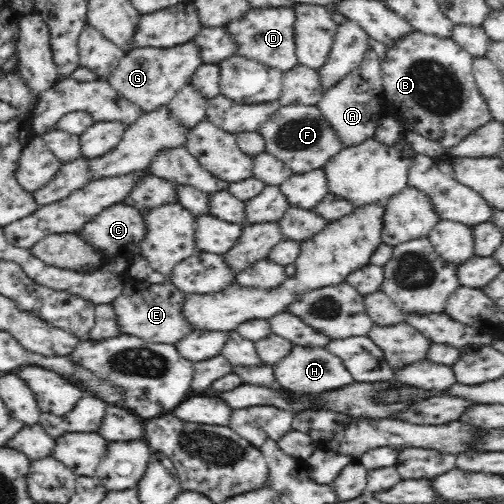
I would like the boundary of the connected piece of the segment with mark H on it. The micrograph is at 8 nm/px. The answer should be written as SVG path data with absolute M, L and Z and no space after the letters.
M293 345L288 356L285 356L274 366L274 376L276 380L292 392L298 395L316 395L321 392L331 391L352 384L355 380L348 370L344 368L344 363L340 362L338 355L330 353L321 346L302 347Z

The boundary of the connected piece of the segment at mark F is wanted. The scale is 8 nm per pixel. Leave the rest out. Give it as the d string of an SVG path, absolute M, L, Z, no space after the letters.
M280 106L259 128L265 140L265 152L280 160L293 174L322 169L335 154L342 150L342 141L324 119L317 106Z

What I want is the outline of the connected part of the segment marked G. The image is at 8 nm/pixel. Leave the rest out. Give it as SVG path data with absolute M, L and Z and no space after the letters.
M194 41L167 49L135 48L125 53L106 80L120 97L136 105L144 114L166 107L176 93L189 83L201 64L200 51Z

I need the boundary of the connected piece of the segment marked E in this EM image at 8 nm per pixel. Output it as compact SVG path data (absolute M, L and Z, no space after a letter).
M141 282L136 292L123 290L123 294L120 294L111 305L116 311L120 334L136 336L150 343L174 345L192 332L192 327L182 315L182 305L186 298L187 295L171 282L164 284Z

